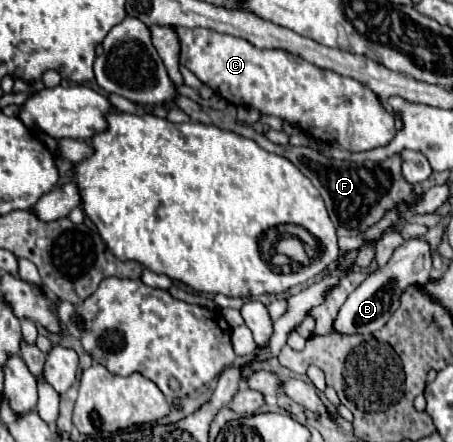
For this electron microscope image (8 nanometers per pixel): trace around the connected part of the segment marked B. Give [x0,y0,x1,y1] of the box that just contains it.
[335,238,431,334]

